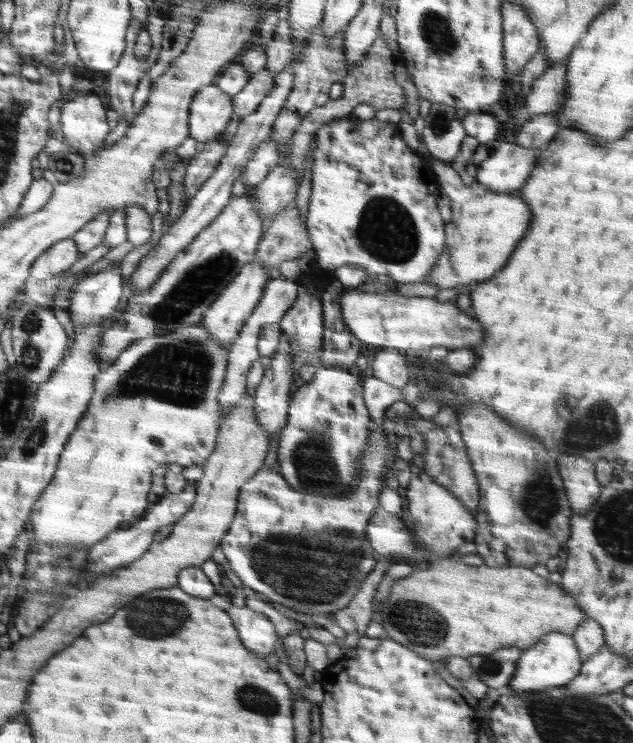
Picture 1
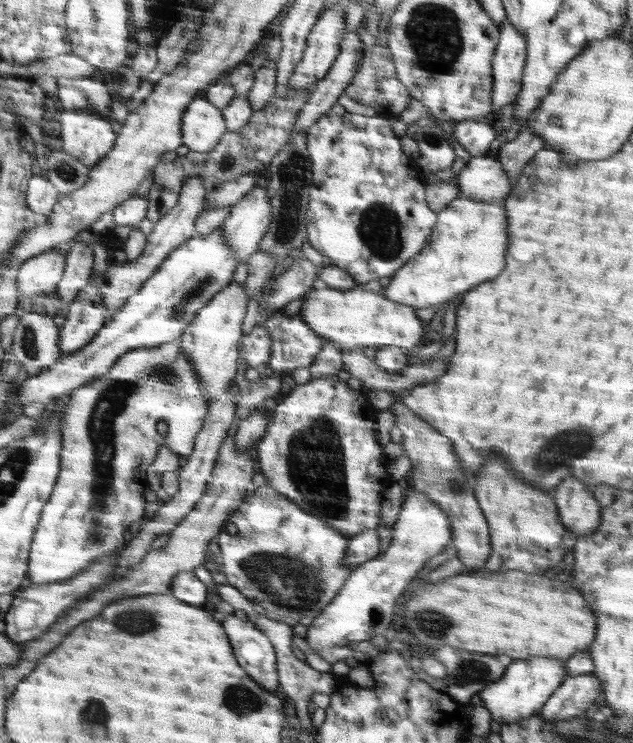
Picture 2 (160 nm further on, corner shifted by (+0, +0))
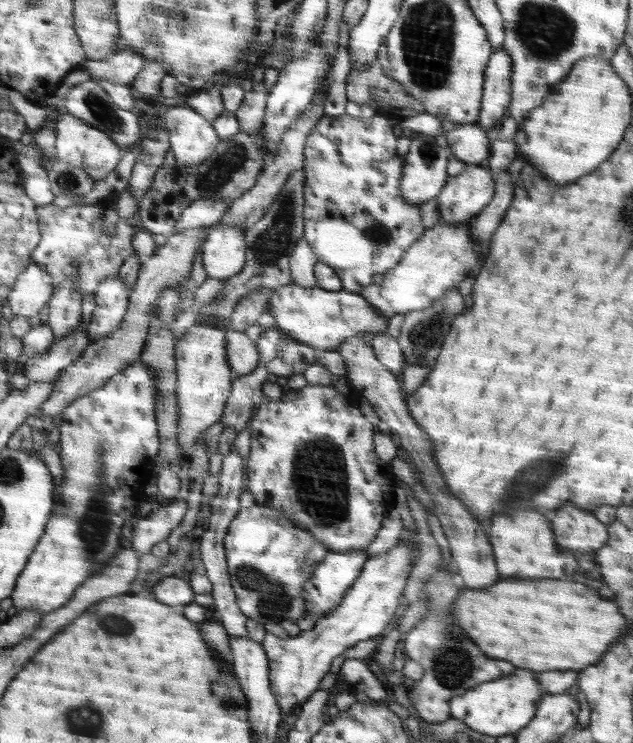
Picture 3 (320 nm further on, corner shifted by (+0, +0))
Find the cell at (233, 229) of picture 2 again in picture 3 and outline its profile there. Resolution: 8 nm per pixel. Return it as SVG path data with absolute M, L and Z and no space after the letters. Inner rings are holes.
M214 224L210 228L204 248L202 265L208 278L234 277L244 268L246 262L246 229L238 225Z

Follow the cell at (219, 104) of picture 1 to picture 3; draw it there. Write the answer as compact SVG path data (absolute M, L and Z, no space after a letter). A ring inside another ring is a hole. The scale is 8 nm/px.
M183 101L170 105L163 114L175 164L198 166L221 141L212 123Z

